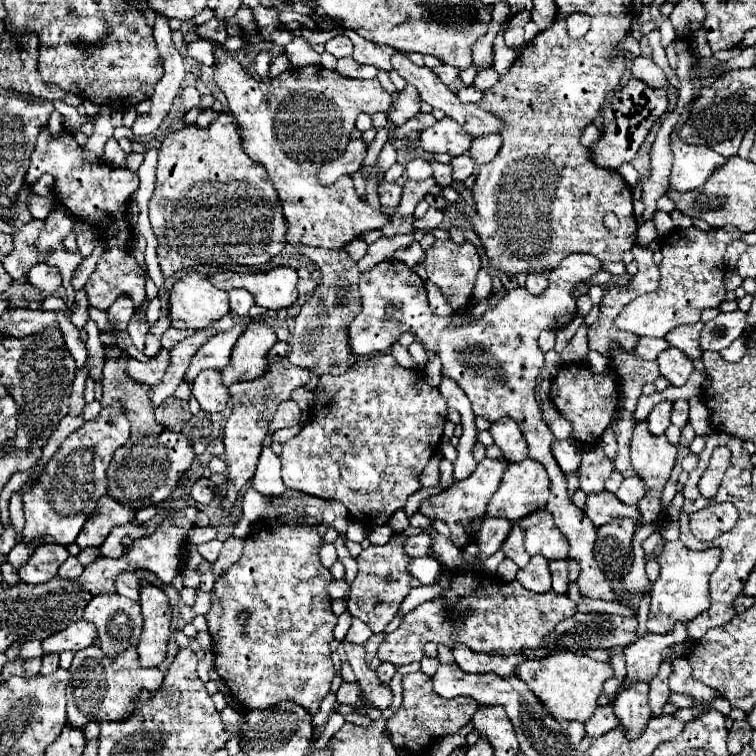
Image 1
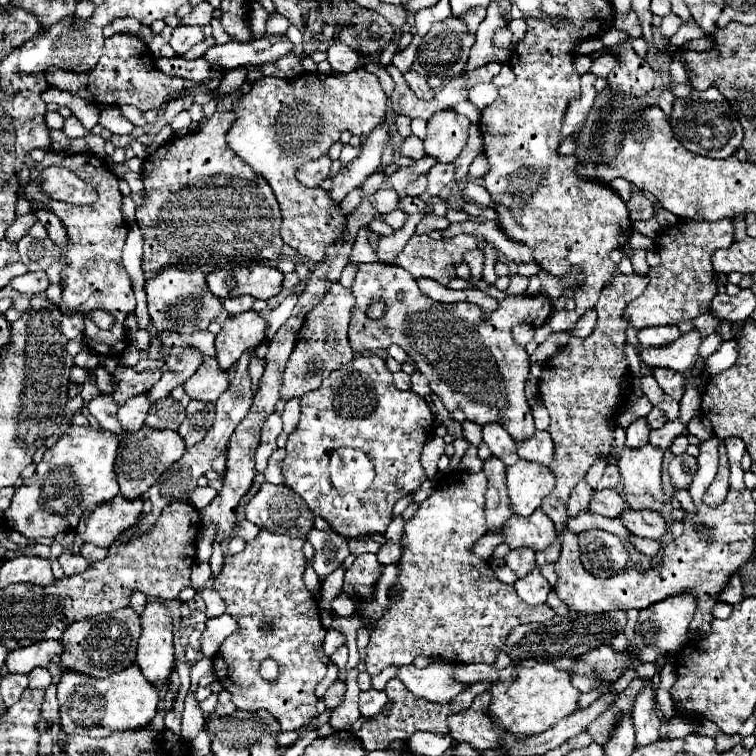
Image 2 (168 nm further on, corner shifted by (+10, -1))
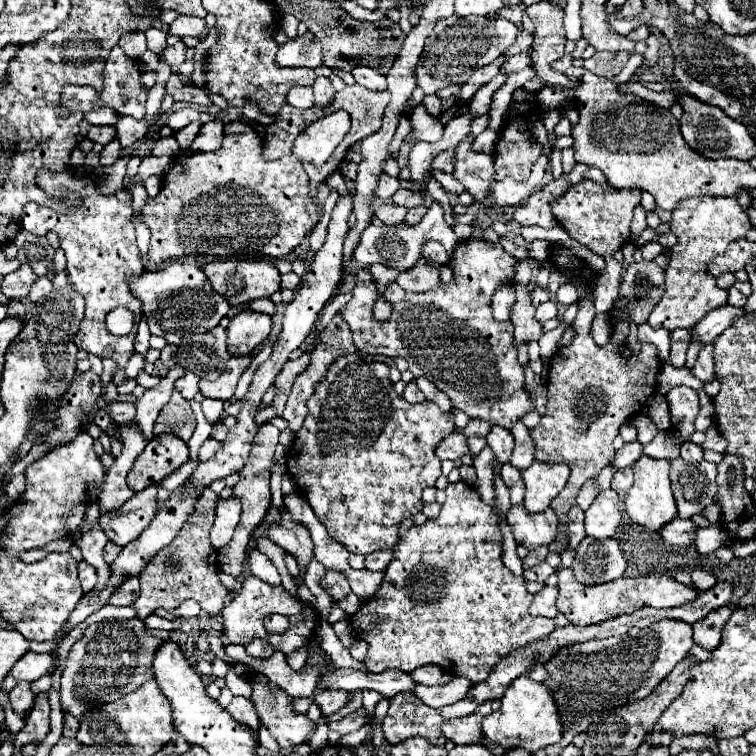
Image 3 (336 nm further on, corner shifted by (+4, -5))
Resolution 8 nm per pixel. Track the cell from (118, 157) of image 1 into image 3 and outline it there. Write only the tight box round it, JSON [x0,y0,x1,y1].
[116,117,154,149]

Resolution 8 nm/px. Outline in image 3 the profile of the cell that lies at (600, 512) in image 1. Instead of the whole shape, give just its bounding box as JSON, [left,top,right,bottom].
[662,517,696,547]

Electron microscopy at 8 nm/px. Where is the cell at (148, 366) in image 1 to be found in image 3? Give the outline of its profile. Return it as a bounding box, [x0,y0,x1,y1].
[98,396,136,425]

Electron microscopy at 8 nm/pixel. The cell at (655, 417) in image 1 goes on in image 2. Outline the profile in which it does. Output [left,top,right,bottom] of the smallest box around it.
[626,417,650,447]

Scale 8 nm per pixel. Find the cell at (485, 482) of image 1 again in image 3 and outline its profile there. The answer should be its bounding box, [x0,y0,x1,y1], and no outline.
[350,481,556,685]

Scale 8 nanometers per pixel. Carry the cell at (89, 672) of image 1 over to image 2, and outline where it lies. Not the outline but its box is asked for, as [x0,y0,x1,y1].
[58,663,160,737]

